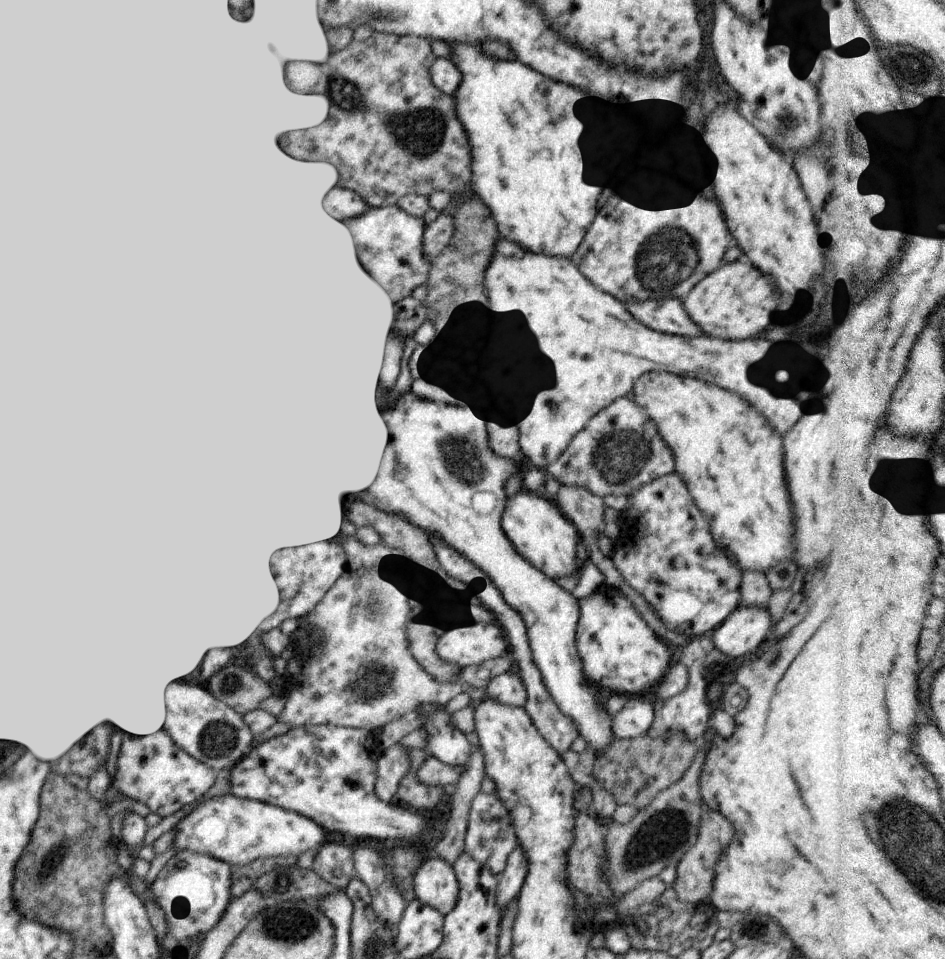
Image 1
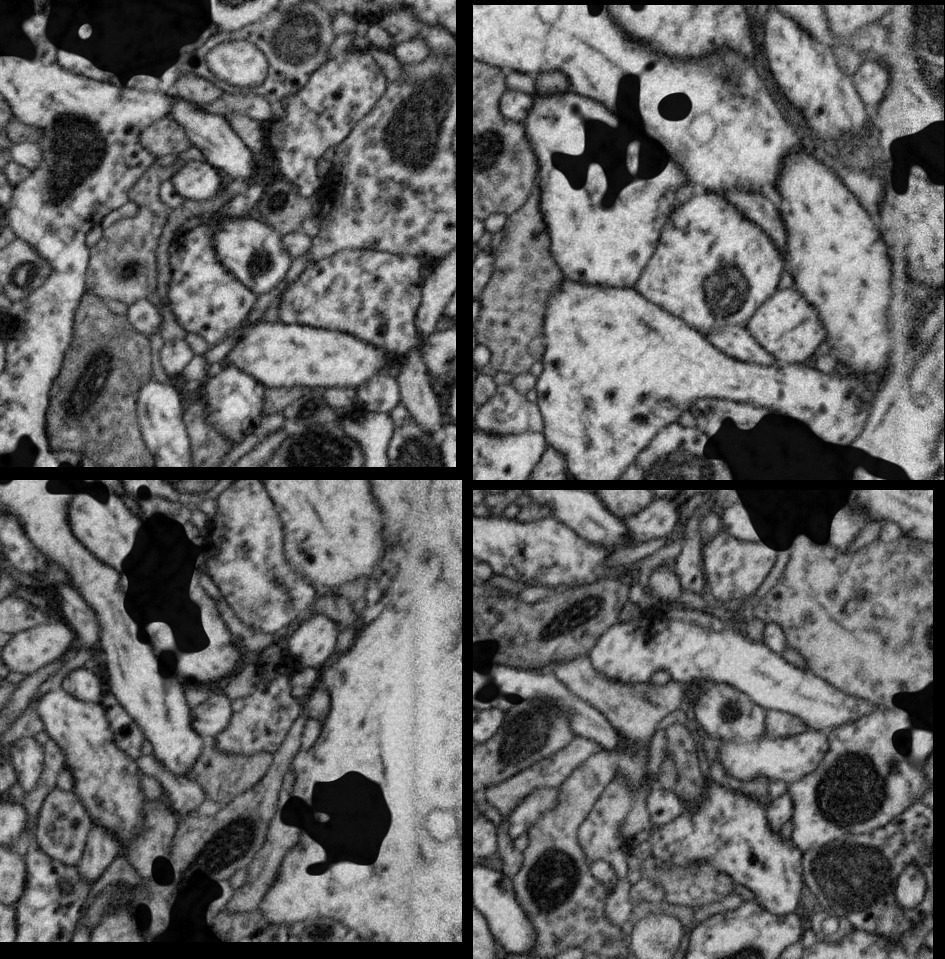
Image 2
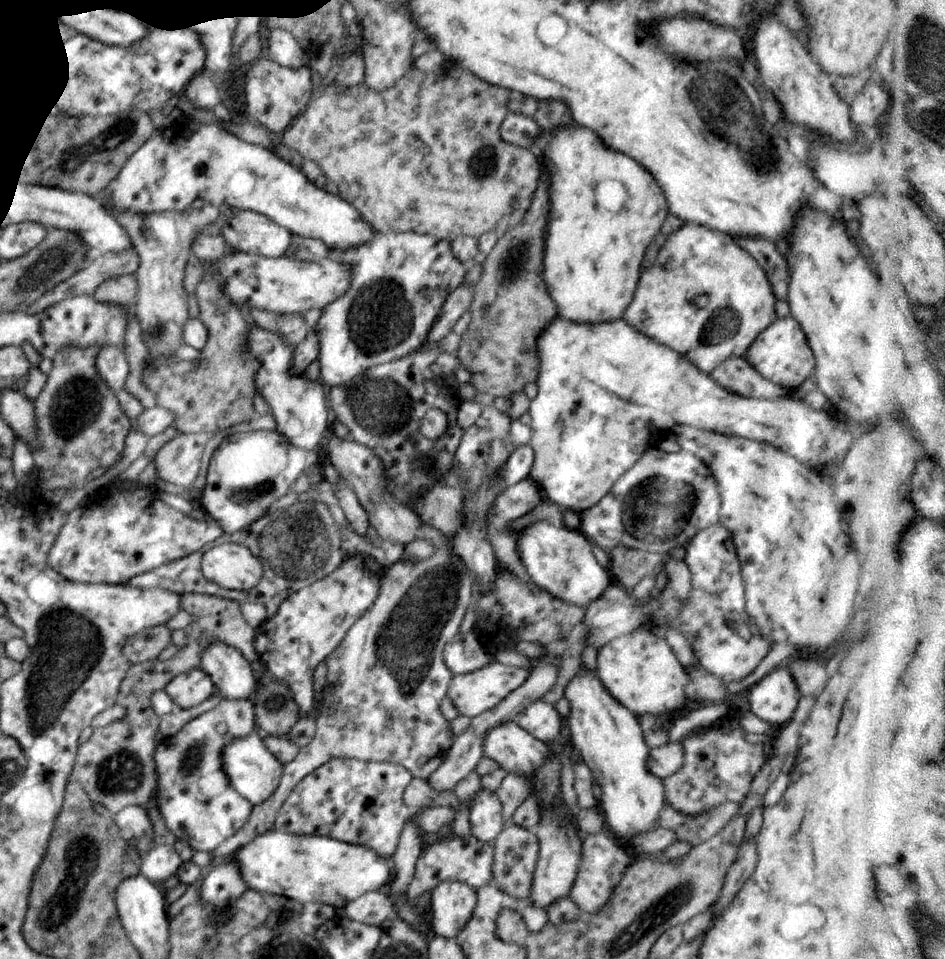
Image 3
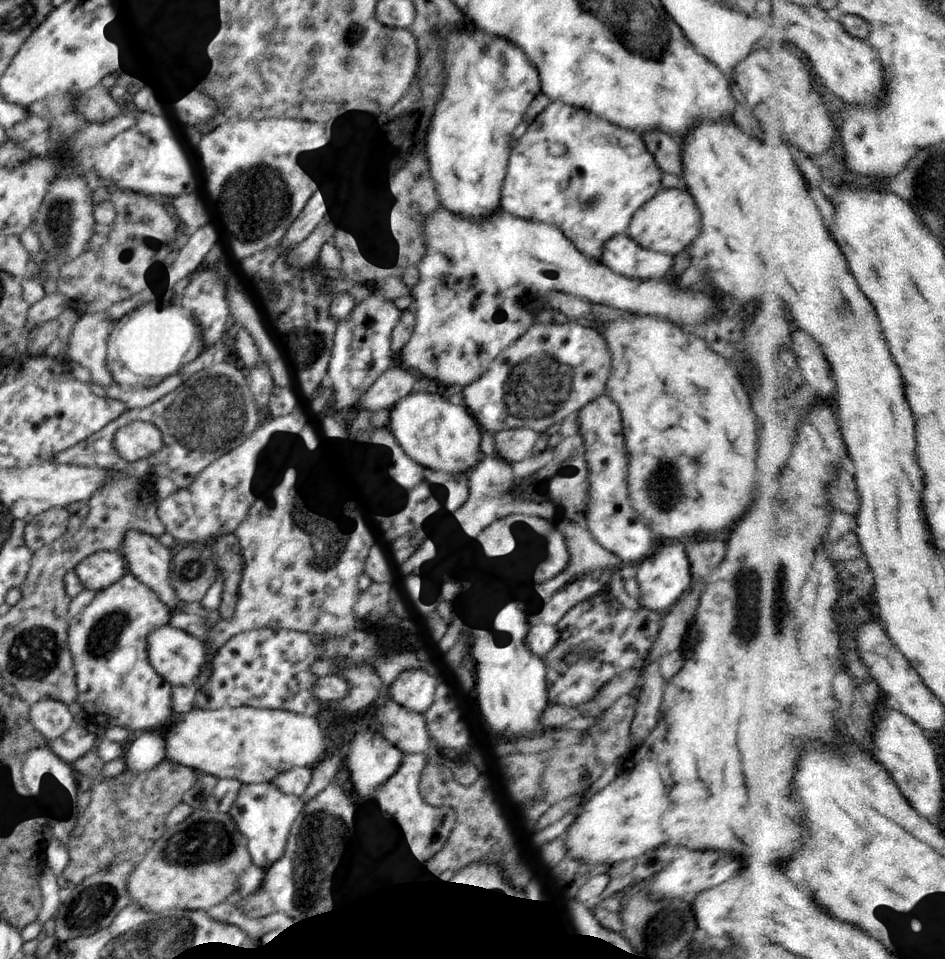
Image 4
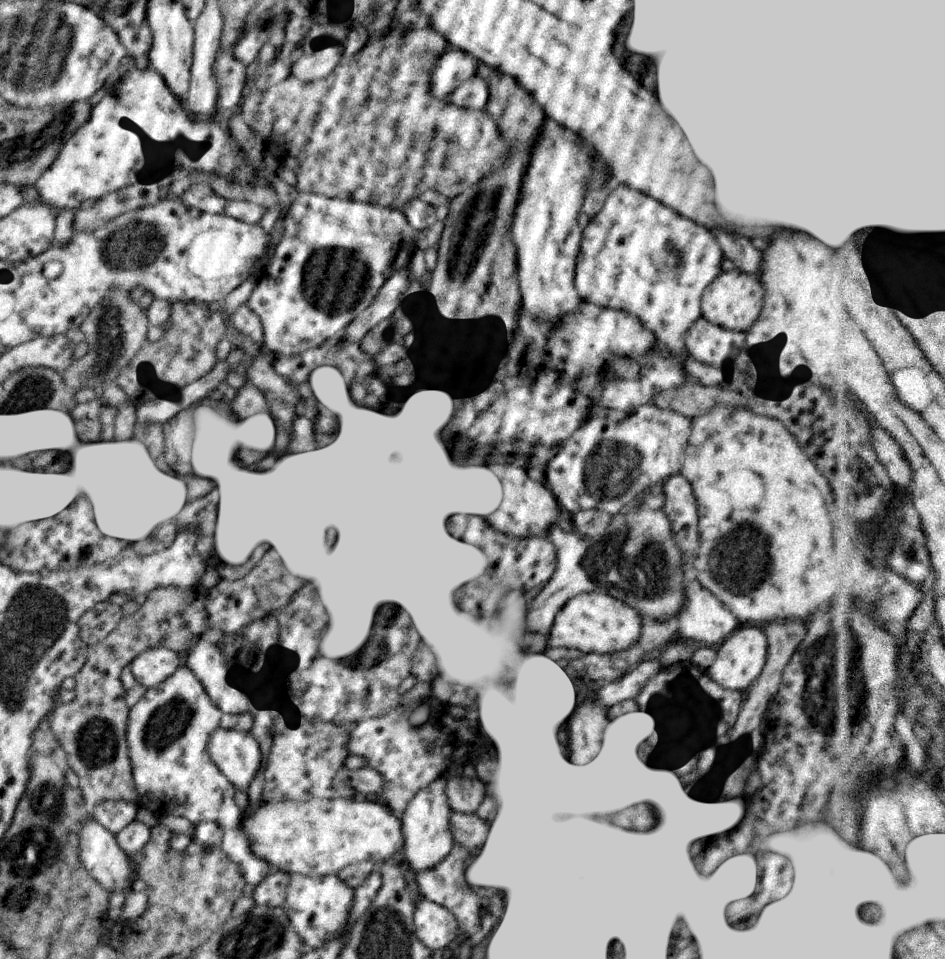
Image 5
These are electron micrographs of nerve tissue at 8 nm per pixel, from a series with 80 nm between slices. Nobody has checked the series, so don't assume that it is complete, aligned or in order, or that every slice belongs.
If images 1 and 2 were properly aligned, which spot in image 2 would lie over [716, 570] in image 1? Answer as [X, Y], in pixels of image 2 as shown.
[290, 573]

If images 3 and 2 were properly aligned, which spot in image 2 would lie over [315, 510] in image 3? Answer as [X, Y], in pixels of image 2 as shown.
[317, 0]

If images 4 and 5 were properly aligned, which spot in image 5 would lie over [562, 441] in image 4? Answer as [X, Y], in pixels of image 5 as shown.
[639, 518]

